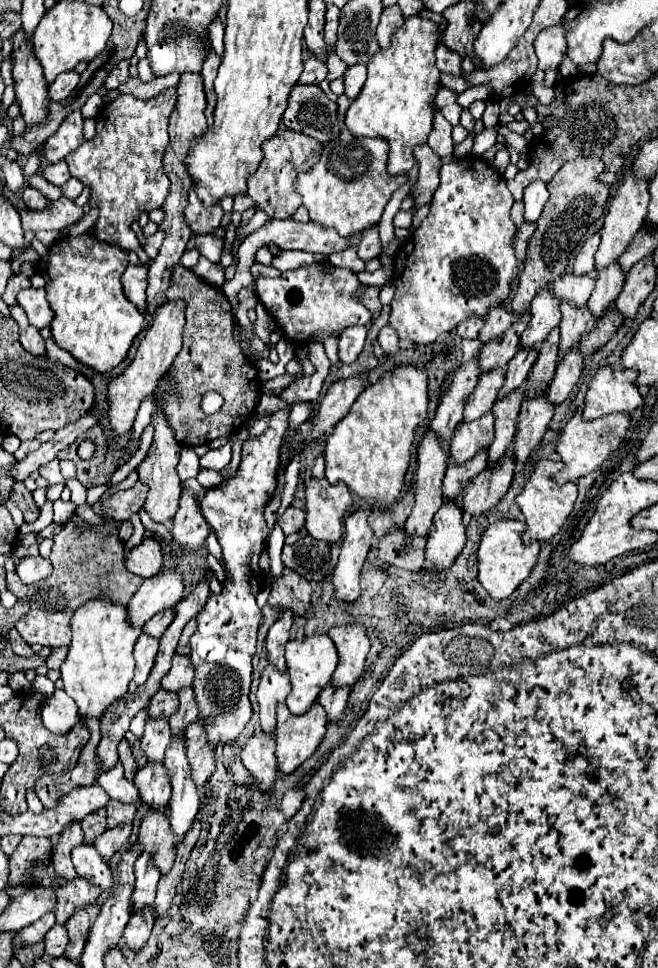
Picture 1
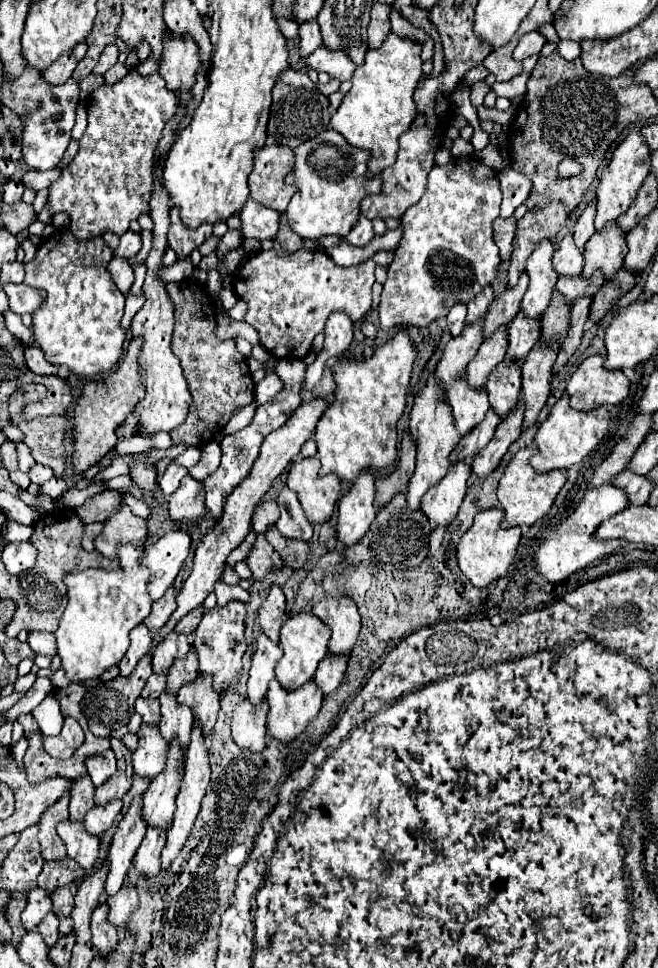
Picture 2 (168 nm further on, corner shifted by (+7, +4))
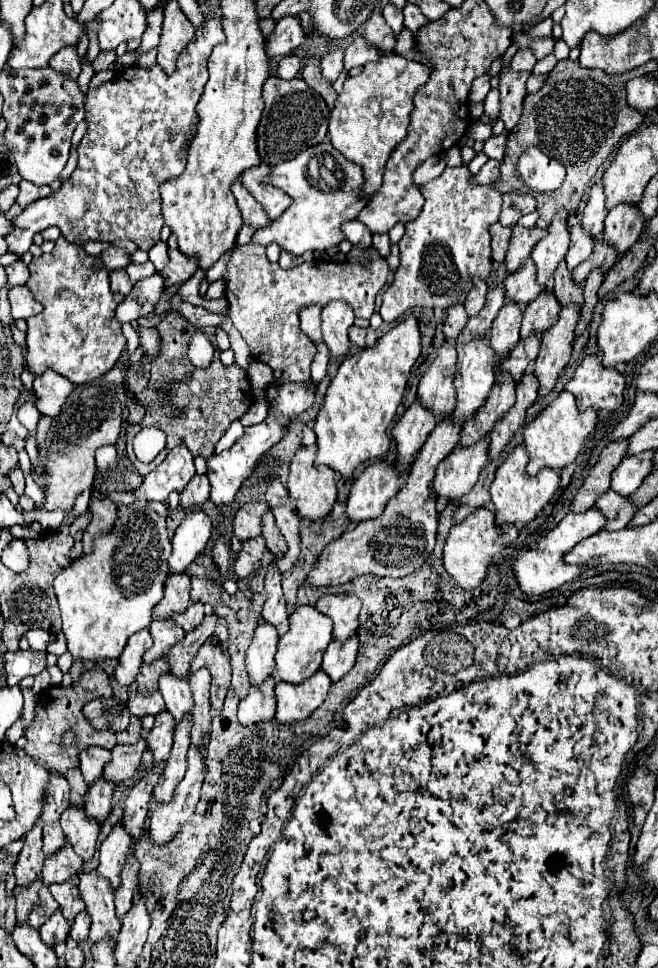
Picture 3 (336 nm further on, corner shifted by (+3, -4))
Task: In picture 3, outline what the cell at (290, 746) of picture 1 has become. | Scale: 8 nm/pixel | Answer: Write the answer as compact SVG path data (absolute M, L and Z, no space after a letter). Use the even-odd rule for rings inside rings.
M320 670L306 682L294 686L282 680L276 682L276 720L280 724L294 724L306 720L326 698L332 682Z

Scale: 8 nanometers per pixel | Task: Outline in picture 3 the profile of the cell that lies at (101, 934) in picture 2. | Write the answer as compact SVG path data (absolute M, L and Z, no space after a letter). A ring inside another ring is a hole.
M80 872L80 894L86 902L86 912L92 918L90 926L90 940L100 942L106 936L116 936L120 926L120 920L114 914L114 890L110 890L108 882L102 882L94 872L86 874Z

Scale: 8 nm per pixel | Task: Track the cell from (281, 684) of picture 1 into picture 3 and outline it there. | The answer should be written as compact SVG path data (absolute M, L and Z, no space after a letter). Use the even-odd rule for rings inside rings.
M260 622L246 654L246 668L254 686L262 686L262 682L274 674L276 650L278 650L276 630L270 624Z

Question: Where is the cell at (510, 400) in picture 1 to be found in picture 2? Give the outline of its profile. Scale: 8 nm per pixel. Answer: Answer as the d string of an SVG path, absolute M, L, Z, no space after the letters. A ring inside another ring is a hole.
M500 362L490 372L490 378L486 382L486 394L490 398L490 406L496 410L498 416L506 416L508 410L518 402L522 388L522 374L520 374L520 362L506 366L506 362Z

